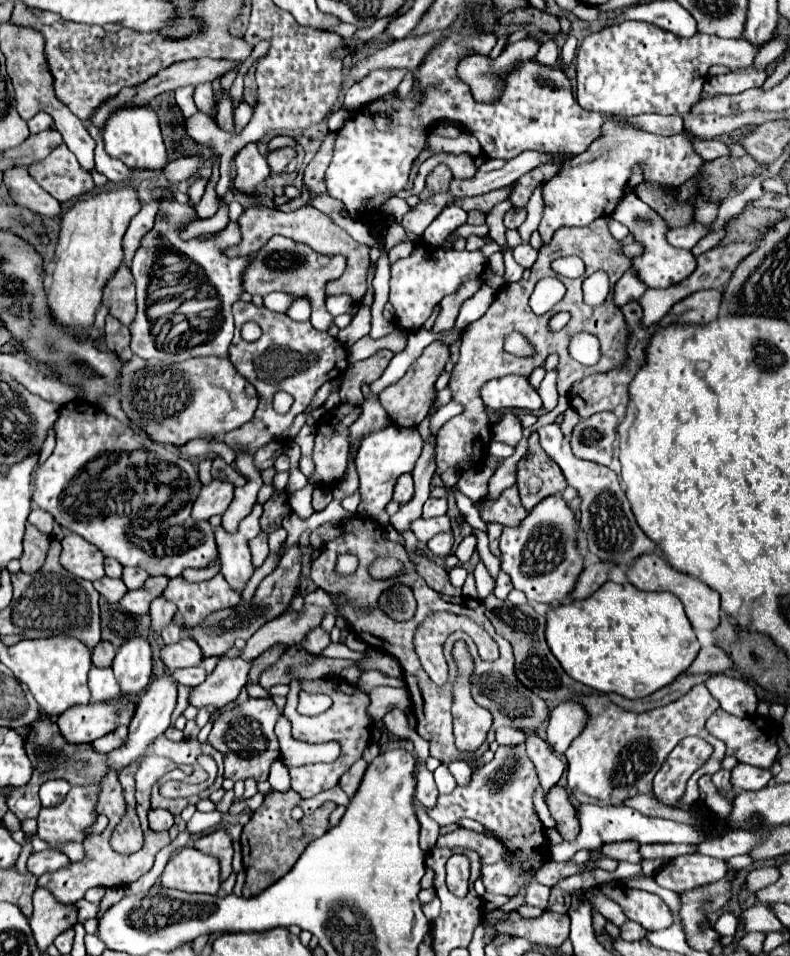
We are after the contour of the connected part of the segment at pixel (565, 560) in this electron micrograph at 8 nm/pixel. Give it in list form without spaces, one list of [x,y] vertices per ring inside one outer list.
[[[552,496],[540,502],[518,528],[502,530],[502,570],[512,576],[514,588],[524,592],[530,602],[550,604],[554,600],[566,600],[574,588],[584,564],[576,544],[576,528],[574,512],[560,496]]]

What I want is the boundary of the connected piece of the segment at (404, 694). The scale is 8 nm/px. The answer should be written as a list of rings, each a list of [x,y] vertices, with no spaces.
[[[378,686],[370,690],[370,706],[368,716],[374,724],[378,724],[384,714],[388,714],[394,708],[402,708],[408,712],[410,708],[410,694],[406,688],[390,688],[390,686]]]

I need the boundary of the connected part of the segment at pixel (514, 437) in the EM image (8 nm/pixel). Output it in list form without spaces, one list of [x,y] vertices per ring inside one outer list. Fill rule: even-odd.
[[[504,414],[504,418],[492,428],[492,440],[516,446],[522,438],[522,426],[514,414]]]

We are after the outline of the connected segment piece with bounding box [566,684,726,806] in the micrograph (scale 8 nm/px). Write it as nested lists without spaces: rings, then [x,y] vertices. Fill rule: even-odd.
[[[704,684],[694,686],[692,692],[688,692],[680,700],[644,714],[634,714],[616,706],[606,694],[582,694],[574,700],[584,706],[588,722],[566,750],[568,788],[572,790],[574,798],[584,804],[620,806],[626,798],[652,792],[652,778],[656,776],[668,754],[676,748],[676,744],[686,736],[704,738],[714,746],[714,754],[689,778],[682,803],[692,804],[698,801],[698,778],[714,774],[722,768],[726,746],[724,742],[710,736],[704,728],[706,718],[716,712],[720,704],[712,694],[708,694],[708,688]]]

